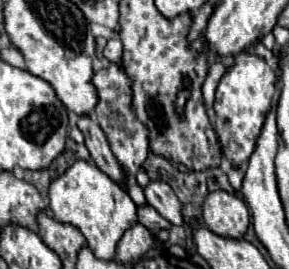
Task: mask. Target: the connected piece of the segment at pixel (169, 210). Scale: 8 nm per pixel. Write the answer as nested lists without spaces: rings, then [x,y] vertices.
[[[154,179],[144,187],[146,201],[172,225],[182,225],[182,213],[180,213],[180,201],[174,195],[172,187],[166,181]]]

